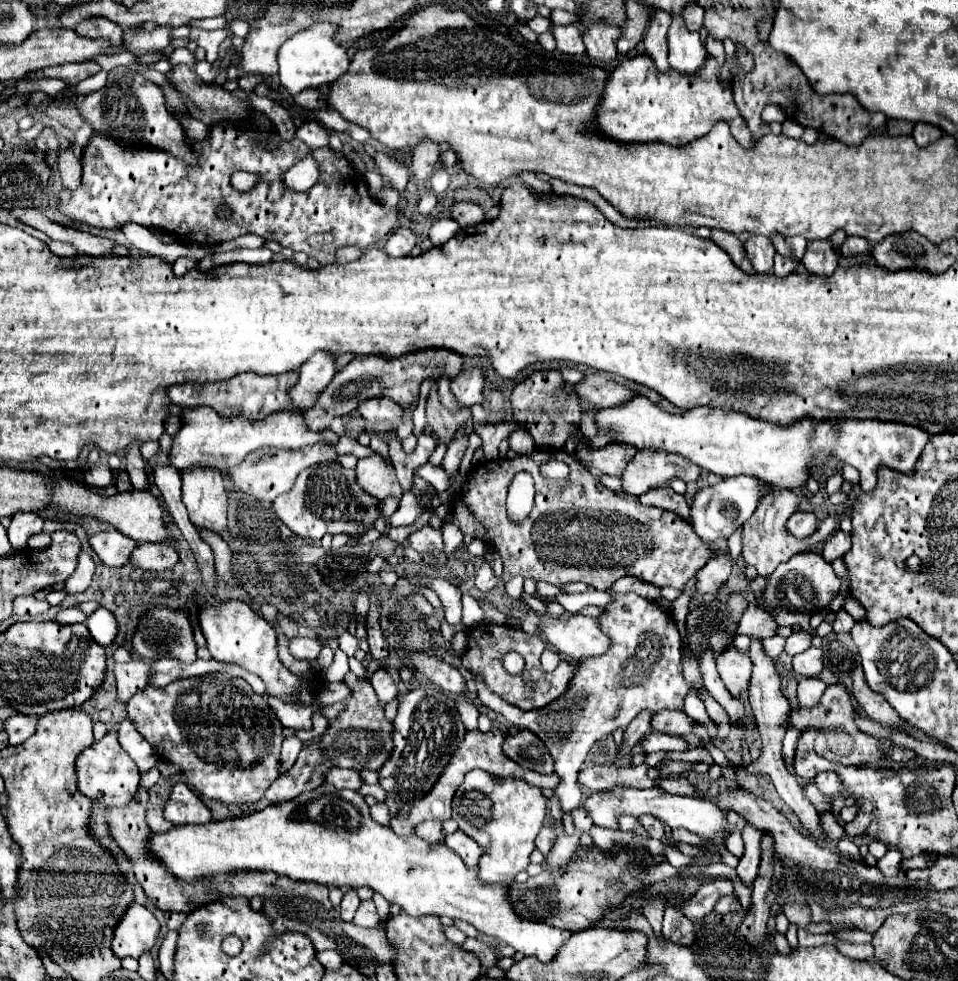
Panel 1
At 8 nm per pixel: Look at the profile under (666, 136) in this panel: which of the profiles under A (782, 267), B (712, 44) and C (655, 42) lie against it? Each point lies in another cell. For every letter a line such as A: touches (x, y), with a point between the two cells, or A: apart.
A: apart
B: touches (716, 60)
C: touches (655, 63)

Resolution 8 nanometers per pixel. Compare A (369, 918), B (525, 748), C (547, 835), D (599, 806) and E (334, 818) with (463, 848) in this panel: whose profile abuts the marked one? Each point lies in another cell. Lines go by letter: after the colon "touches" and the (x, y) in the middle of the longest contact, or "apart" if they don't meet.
A: apart
B: apart
C: apart
D: apart
E: touches (459, 857)

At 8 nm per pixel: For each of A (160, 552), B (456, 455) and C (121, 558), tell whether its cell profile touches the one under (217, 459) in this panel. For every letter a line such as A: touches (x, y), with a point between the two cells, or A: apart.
A: apart
B: apart
C: apart

